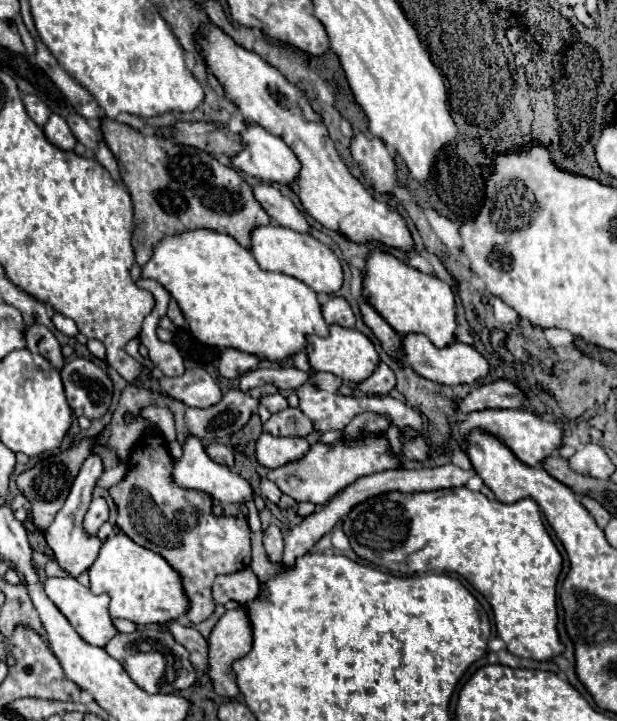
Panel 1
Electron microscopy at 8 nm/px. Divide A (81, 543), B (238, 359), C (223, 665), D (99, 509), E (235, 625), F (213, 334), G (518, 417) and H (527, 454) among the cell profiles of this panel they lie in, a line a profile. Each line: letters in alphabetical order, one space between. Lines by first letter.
A
B
C E
D
F
G H

